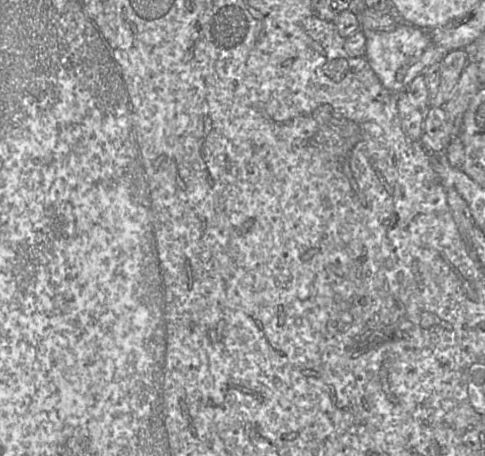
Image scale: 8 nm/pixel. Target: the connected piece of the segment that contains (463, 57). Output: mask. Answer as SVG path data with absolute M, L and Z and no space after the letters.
M464 48L450 51L440 62L441 79L437 95L429 99L430 107L441 107L452 96L460 75L467 64L467 52Z

